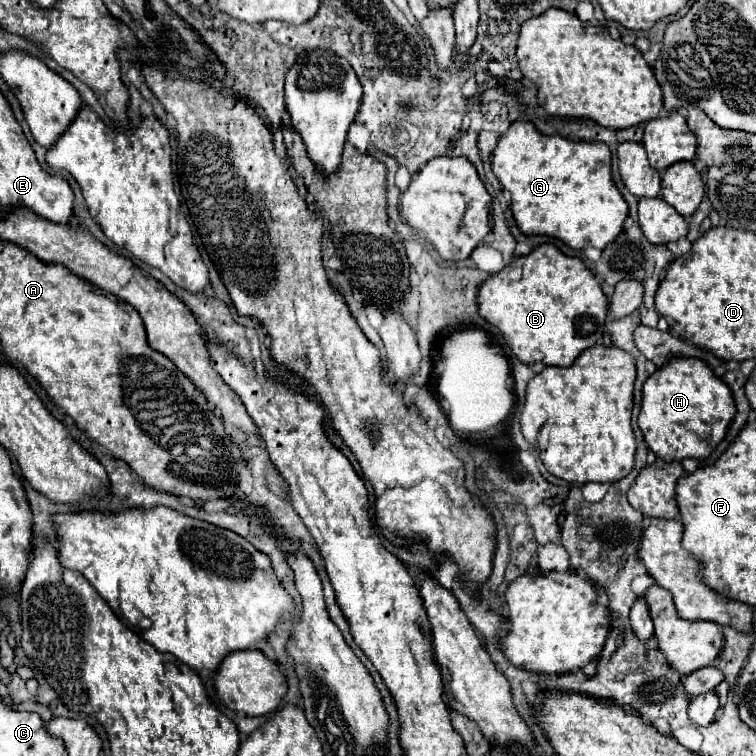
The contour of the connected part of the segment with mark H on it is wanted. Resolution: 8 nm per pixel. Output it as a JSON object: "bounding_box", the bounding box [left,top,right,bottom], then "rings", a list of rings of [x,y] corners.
{"bounding_box":[638,360,736,462],"rings":[[[668,360],[648,376],[642,388],[642,408],[638,424],[646,444],[652,452],[670,462],[684,458],[708,458],[716,444],[724,438],[736,408],[730,388],[712,372],[712,368],[698,360]]]}

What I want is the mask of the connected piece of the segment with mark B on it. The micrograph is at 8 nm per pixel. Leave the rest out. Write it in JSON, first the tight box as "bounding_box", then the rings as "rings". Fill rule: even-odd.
{"bounding_box":[478,244,606,366],"rings":[[[540,244],[526,256],[516,256],[498,274],[484,280],[478,288],[480,316],[506,338],[514,356],[524,364],[543,362],[546,366],[570,366],[580,352],[594,346],[606,324],[606,304],[600,282],[576,256],[564,256],[554,244]]]}

